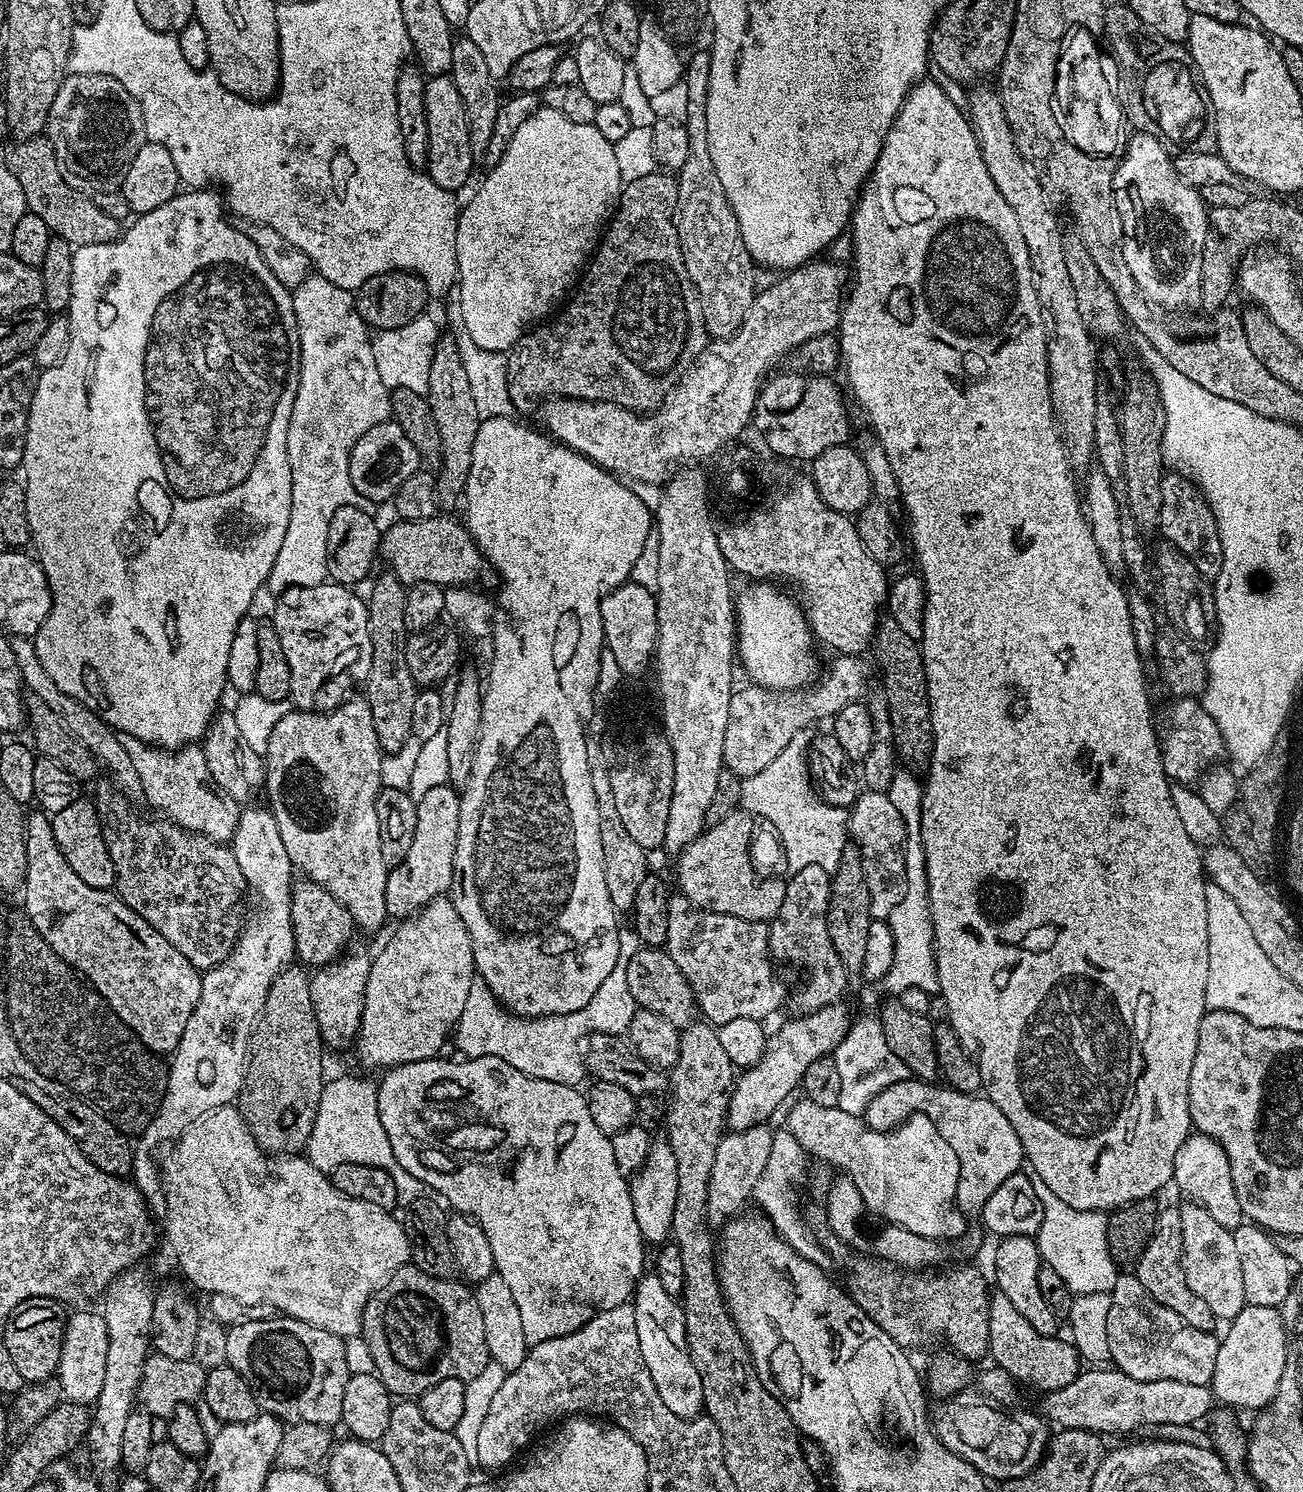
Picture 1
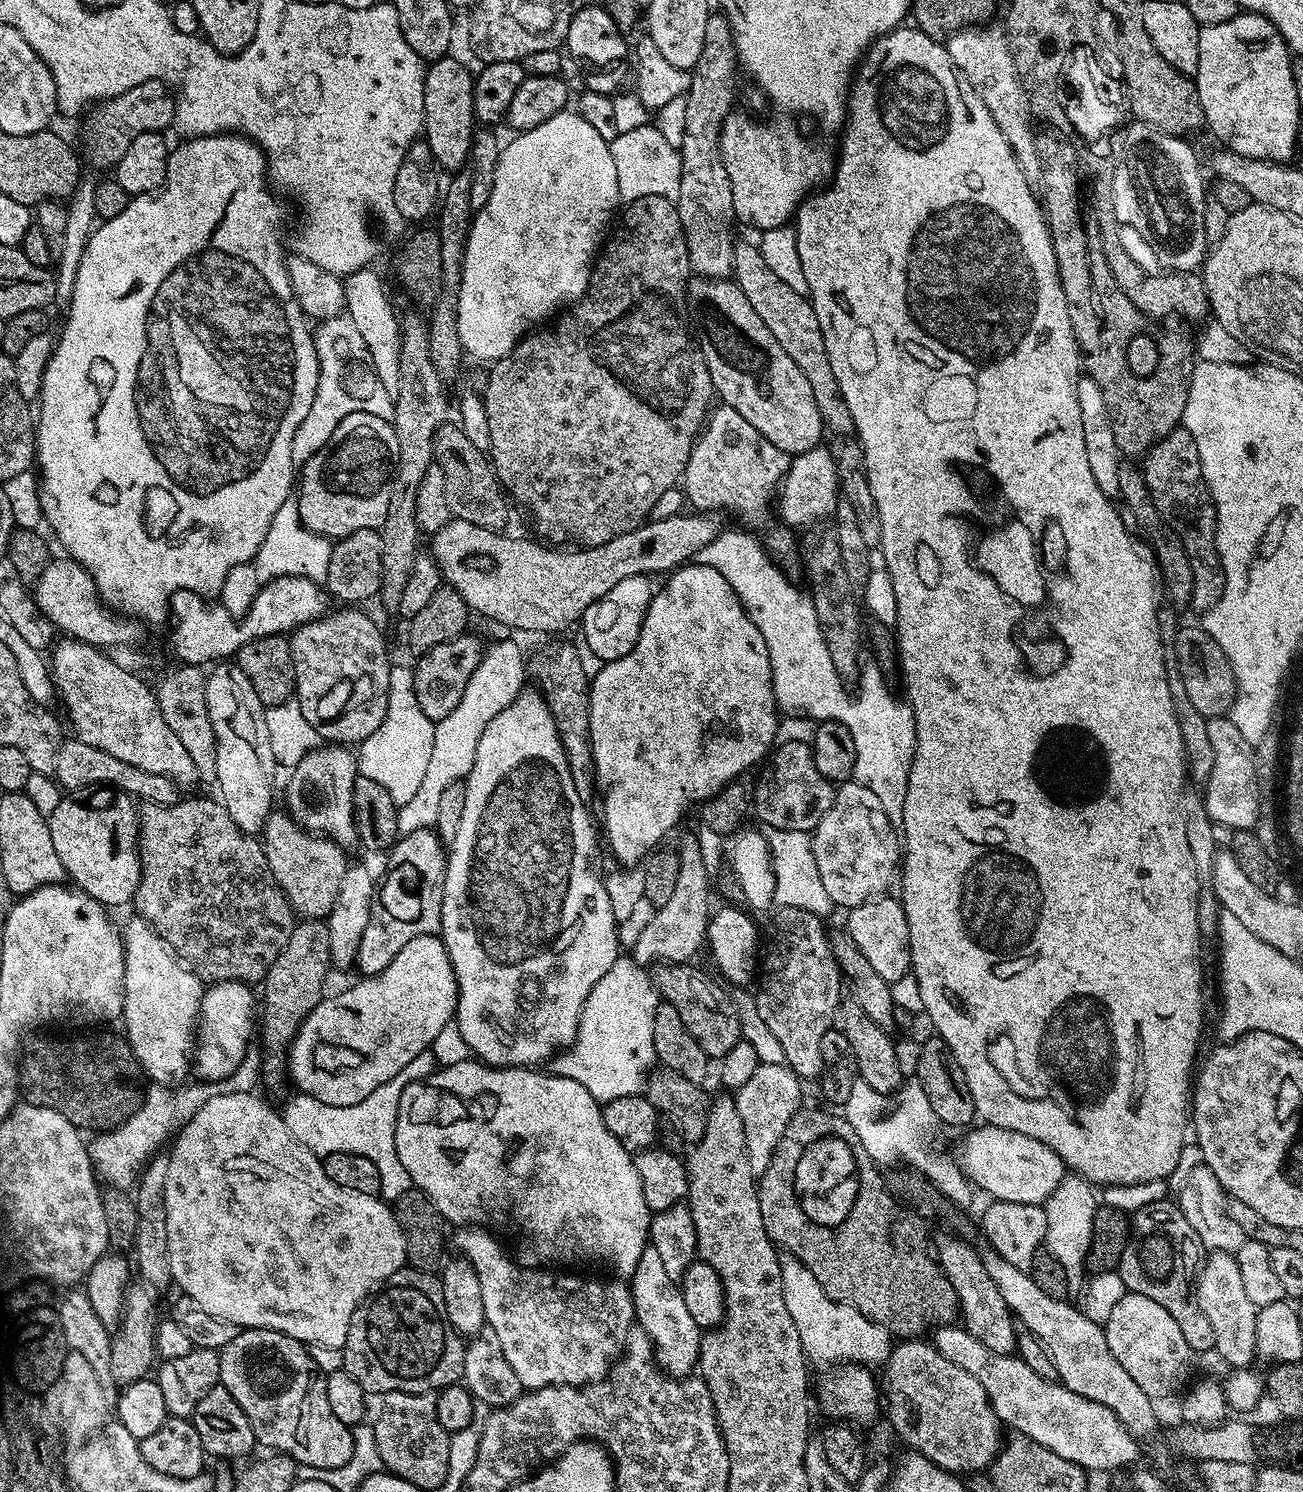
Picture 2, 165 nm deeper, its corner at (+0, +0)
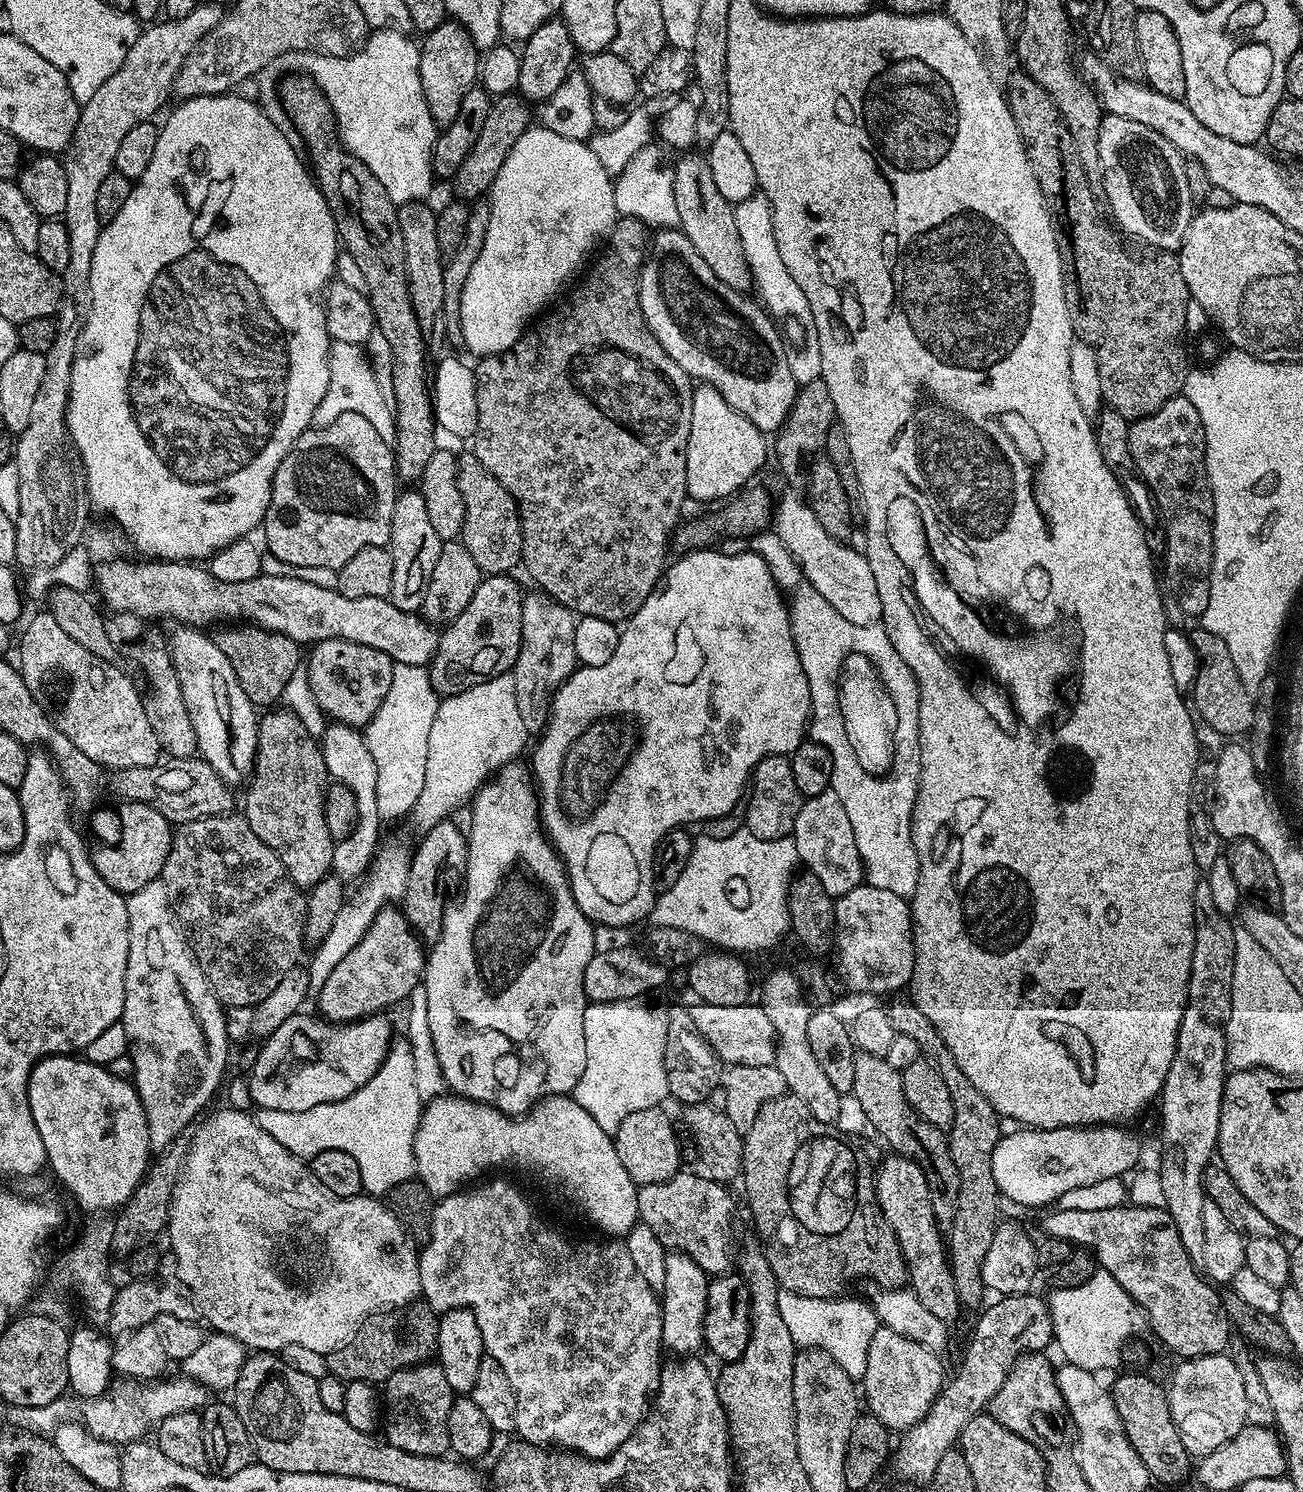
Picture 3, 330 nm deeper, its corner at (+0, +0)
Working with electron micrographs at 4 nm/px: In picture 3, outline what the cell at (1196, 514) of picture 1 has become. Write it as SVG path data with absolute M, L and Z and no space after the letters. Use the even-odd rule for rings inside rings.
M1184 395L1170 398L1157 412L1131 421L1128 425L1132 467L1144 479L1146 487L1152 491L1160 512L1164 515L1164 532L1168 541L1164 544L1164 568L1162 564L1162 584L1167 595L1188 616L1203 617L1206 606L1210 606L1210 570L1214 558L1214 502L1212 487L1208 485L1206 470L1206 442L1202 418L1194 410L1194 402Z

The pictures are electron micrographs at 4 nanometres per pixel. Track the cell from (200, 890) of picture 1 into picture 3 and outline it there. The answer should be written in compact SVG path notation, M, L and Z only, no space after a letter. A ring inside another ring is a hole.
M225 814L223 816L211 816L210 818L202 818L201 820L179 825L172 833L172 845L170 846L170 854L166 858L162 879L168 891L170 903L176 913L176 919L181 929L186 933L186 939L192 949L192 955L199 960L202 970L212 982L214 994L221 1004L224 1005L225 1009L230 1007L254 1009L267 995L273 993L274 988L278 986L278 982L290 970L293 970L295 966L301 963L300 951L306 948L304 923L306 922L308 901L305 893L297 888L296 883L288 877L282 862L278 858L278 854L274 854L274 850L270 850L270 846L266 846L266 842L262 842L262 838L258 838L258 834L254 834L254 830L250 830L248 821L244 819L243 815Z

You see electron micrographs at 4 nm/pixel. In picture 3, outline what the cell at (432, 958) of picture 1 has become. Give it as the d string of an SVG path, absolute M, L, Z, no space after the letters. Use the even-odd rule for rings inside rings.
M297 1014L286 1019L263 1041L260 1053L252 1064L252 1077L248 1080L248 1096L256 1108L276 1110L277 1112L301 1112L319 1104L329 1104L350 1098L384 1064L388 1049L394 1039L392 1024L387 1015L367 1016L365 1020L352 1020L348 1024L333 1024L319 1015Z

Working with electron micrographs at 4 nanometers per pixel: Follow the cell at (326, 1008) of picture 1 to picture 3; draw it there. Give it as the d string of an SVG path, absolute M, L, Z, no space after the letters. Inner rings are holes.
M329 723L324 729L324 735L319 737L318 743L329 777L337 784L345 784L352 797L356 799L356 824L346 839L335 841L332 850L332 872L345 882L356 879L359 881L371 868L378 845L381 843L382 821L378 814L378 774L374 758L370 758L363 731L351 728L348 724Z

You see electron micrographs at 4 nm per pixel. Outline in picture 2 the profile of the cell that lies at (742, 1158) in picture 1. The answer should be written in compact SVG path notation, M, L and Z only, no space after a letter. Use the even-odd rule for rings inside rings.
M760 1064L752 1077L735 1091L735 1108L743 1122L743 1134L753 1175L759 1176L765 1172L786 1126L790 1126L790 1118L794 1118L794 1114L800 1111L800 1083L796 1073L786 1064Z

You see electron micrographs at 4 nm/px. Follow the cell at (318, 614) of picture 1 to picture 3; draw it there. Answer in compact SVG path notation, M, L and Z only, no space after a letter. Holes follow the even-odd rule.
M323 640L311 645L306 656L306 667L310 678L310 690L314 690L314 702L329 721L348 724L360 730L378 714L386 690L390 690L390 674L393 661L382 650L362 646L358 642L345 640Z

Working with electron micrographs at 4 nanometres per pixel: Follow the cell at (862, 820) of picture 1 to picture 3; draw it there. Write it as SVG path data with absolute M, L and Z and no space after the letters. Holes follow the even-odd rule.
M829 790L807 797L798 810L791 837L796 841L800 864L812 872L818 882L822 882L826 894L839 898L865 883L864 863L860 861L858 846L854 846L854 830L850 826L850 817L846 815L842 802L838 802L836 792Z

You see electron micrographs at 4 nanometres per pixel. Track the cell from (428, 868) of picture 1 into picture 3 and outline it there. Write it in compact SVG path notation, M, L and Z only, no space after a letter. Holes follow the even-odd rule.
M396 906L384 908L374 918L370 930L366 930L362 942L358 942L358 946L354 946L354 950L350 950L350 954L346 954L346 958L342 958L338 966L334 966L330 978L326 978L326 986L322 986L322 990L318 993L319 1015L333 1024L348 1024L352 1020L365 1020L367 1016L383 1013L388 1010L384 1008L390 1007L391 1004L396 1004L399 1000L407 1001L414 986L422 982L425 963L425 945L412 931L412 925L404 917L403 911Z

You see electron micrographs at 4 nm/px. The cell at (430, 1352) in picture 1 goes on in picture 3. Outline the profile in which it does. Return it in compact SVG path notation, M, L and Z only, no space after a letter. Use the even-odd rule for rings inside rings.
M413 1302L403 1308L385 1310L361 1324L347 1342L338 1350L327 1353L328 1371L345 1382L366 1382L377 1386L383 1385L390 1378L392 1372L399 1368L411 1368L413 1364L423 1364L431 1361L436 1355L438 1342L438 1316L427 1304Z

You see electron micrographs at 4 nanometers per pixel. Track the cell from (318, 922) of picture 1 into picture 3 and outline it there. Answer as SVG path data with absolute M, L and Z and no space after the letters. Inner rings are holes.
M280 706L275 710L259 717L256 729L258 730L258 746L256 747L256 765L252 771L252 778L246 785L248 793L244 796L242 815L248 821L250 830L278 854L286 874L296 887L301 890L311 890L316 883L332 872L332 850L334 841L330 830L326 830L324 817L324 794L328 791L330 777L326 770L326 762L320 753L317 737L302 726L302 721L287 708Z

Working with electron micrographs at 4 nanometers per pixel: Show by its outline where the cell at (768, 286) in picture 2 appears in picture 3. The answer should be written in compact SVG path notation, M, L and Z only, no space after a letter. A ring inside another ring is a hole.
M684 156L673 165L673 194L678 210L679 231L690 238L690 246L706 261L706 266L734 290L747 293L753 287L752 272L742 250L742 238L738 238L738 226L734 223L736 209L714 186L714 178L703 157Z

